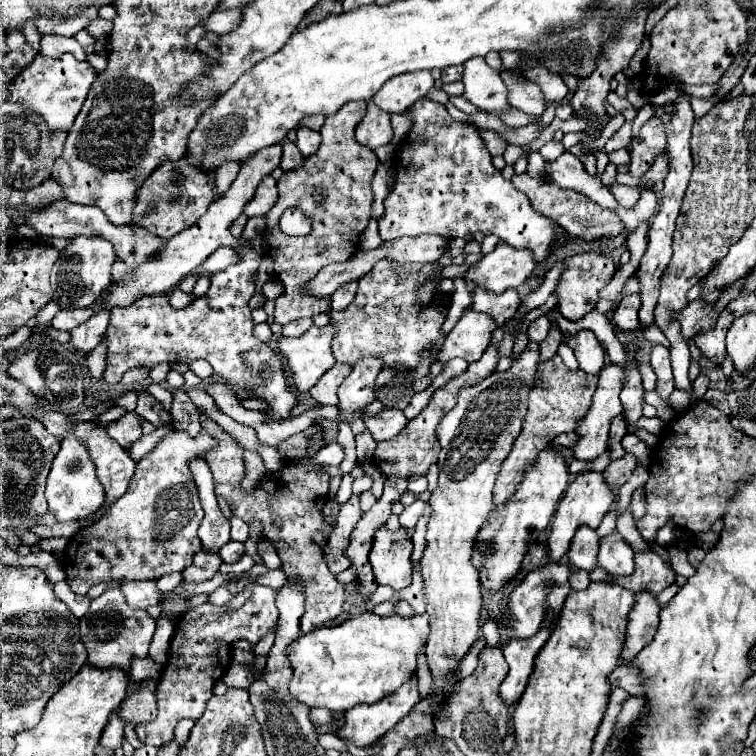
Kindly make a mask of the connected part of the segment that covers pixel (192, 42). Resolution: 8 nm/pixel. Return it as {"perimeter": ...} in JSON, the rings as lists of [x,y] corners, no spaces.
{"perimeter":[[[197,25],[197,27],[193,27],[189,33],[187,33],[187,43],[185,43],[185,47],[183,49],[187,49],[187,51],[195,51],[195,45],[197,45],[197,41],[201,39],[201,35],[203,33],[207,33],[201,25]]]}

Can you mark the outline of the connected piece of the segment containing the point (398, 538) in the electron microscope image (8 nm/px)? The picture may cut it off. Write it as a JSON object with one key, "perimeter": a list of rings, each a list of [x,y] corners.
{"perimeter":[[[385,527],[379,529],[369,553],[377,583],[393,589],[411,585],[411,551],[413,543],[407,539],[405,529],[397,533],[389,533]]]}

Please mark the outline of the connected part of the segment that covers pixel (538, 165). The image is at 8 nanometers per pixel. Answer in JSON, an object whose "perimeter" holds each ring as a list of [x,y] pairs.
{"perimeter":[[[538,152],[528,155],[527,174],[533,178],[541,179],[545,173],[545,160]]]}

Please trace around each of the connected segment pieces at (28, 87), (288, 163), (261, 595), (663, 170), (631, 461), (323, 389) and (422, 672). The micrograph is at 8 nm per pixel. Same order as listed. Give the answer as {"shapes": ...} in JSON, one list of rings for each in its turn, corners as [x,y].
{"shapes":[[[[37,55],[35,61],[29,67],[25,67],[21,75],[11,83],[9,101],[39,113],[49,125],[49,129],[69,129],[95,77],[97,71],[87,61],[77,61],[73,55],[61,55],[59,59]]],[[[283,139],[283,159],[281,159],[281,169],[283,171],[289,171],[289,169],[295,169],[295,167],[299,167],[301,163],[303,163],[303,155],[299,153],[299,149],[297,149],[297,145],[295,143],[291,143],[289,139]]],[[[255,585],[247,603],[237,611],[225,611],[225,607],[203,603],[185,613],[175,629],[169,663],[163,669],[157,687],[157,717],[151,723],[135,727],[139,741],[143,745],[161,747],[175,737],[173,729],[181,719],[199,719],[199,715],[203,715],[205,711],[207,699],[211,699],[213,695],[213,685],[221,679],[221,675],[225,673],[223,669],[231,662],[231,649],[235,641],[243,637],[251,643],[261,641],[269,631],[275,629],[277,617],[279,613],[275,607],[275,589],[263,585]]],[[[663,151],[663,155],[659,155],[659,159],[655,159],[655,163],[647,171],[647,175],[643,175],[643,187],[641,189],[651,189],[657,179],[667,177],[667,171],[669,171],[669,159],[667,159],[667,155]]],[[[629,453],[625,457],[617,459],[617,461],[611,461],[611,465],[603,471],[605,483],[609,487],[621,487],[631,477],[635,465],[637,465],[637,459],[633,455],[629,455]]],[[[335,363],[327,373],[323,373],[323,377],[319,379],[319,383],[309,391],[311,397],[319,403],[319,405],[337,405],[337,389],[343,383],[343,379],[351,373],[351,365],[345,363]]],[[[419,651],[417,655],[417,677],[419,677],[419,693],[425,697],[431,689],[431,675],[429,675],[429,667],[423,651]]]]}

